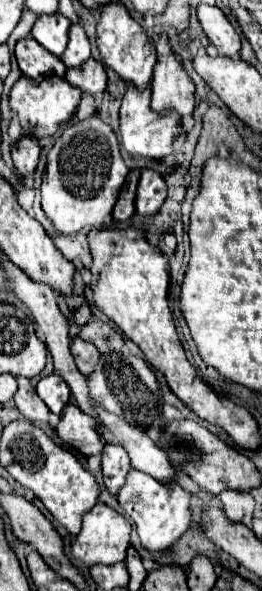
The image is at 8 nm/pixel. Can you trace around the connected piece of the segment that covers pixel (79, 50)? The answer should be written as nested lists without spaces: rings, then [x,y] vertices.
[[[75,23],[69,29],[69,45],[67,45],[65,53],[61,55],[61,61],[67,67],[79,67],[89,57],[91,57],[91,45],[89,45],[89,39],[85,35],[85,29]]]

